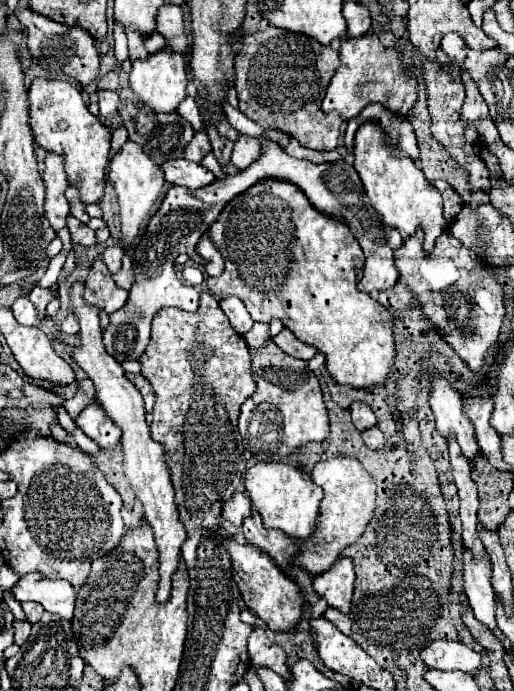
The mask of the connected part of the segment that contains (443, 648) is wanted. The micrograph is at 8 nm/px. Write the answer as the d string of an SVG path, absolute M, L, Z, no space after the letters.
M435 640L421 652L427 668L437 668L445 672L461 670L465 674L477 674L481 670L481 656L461 642Z

